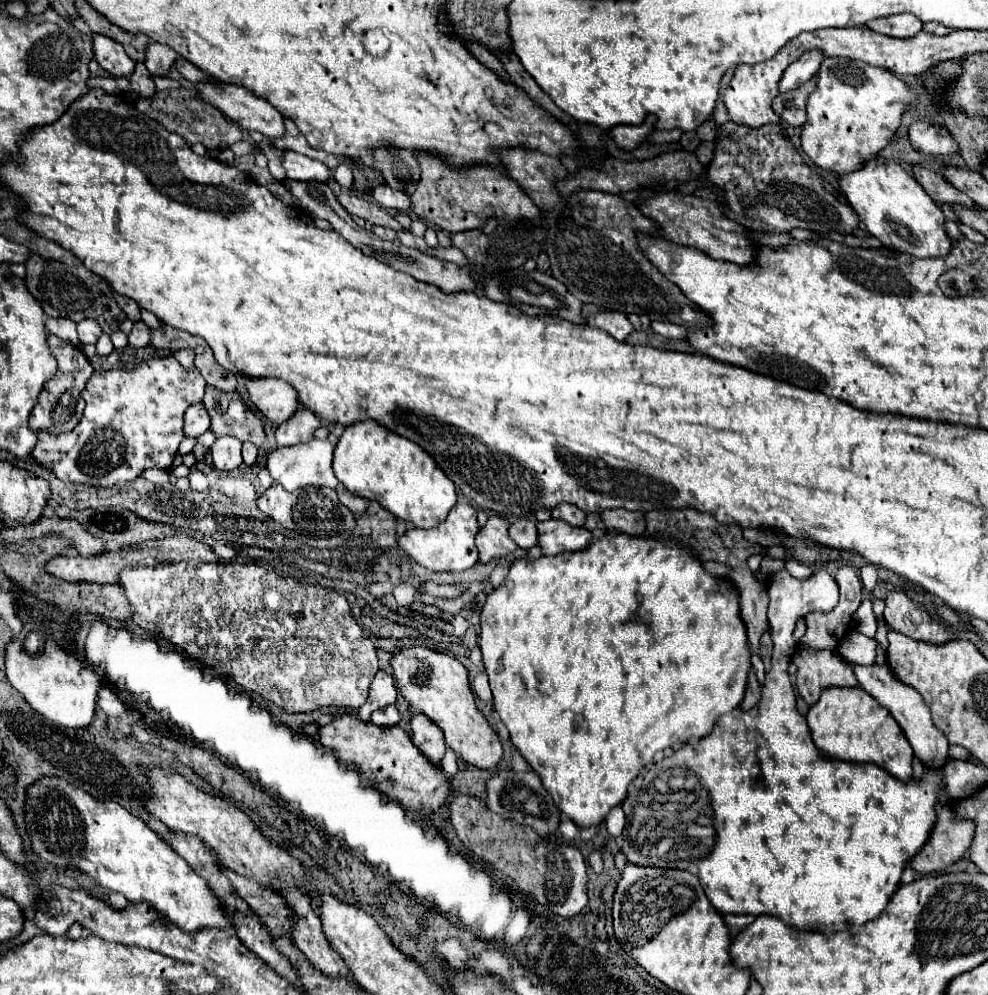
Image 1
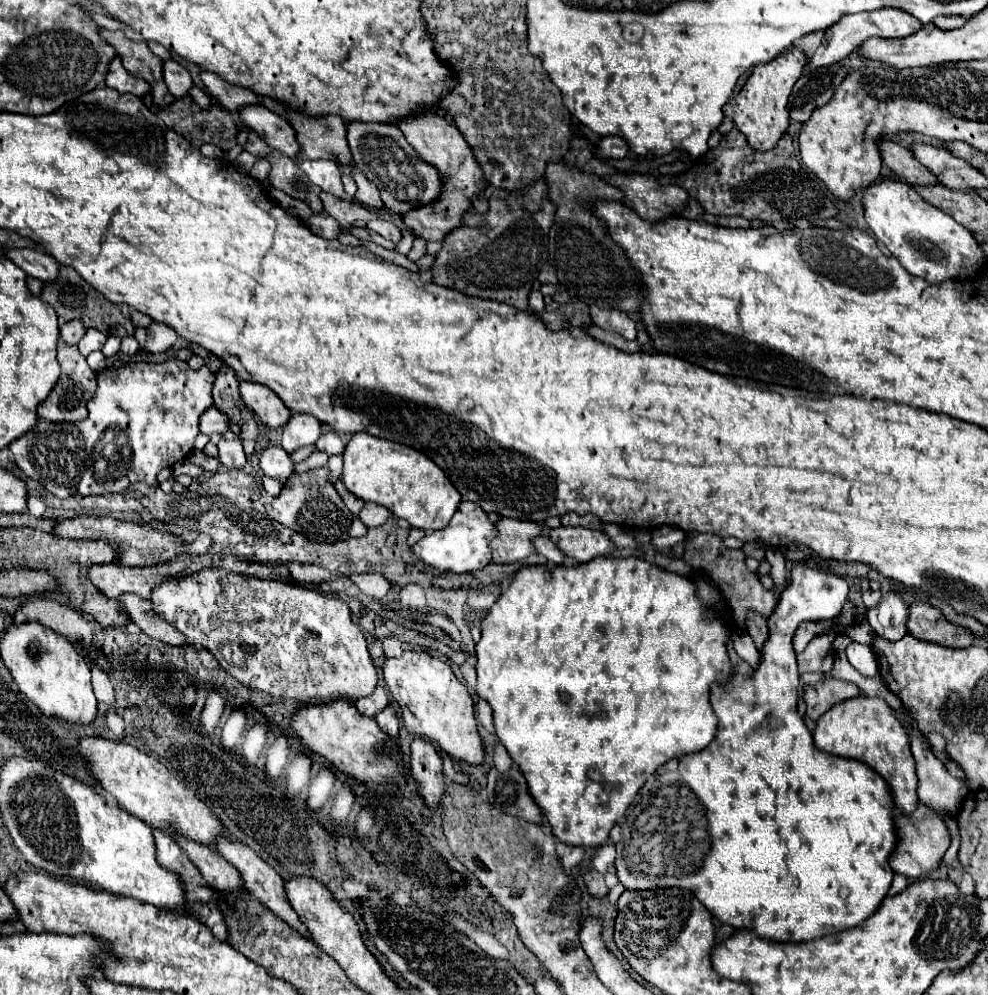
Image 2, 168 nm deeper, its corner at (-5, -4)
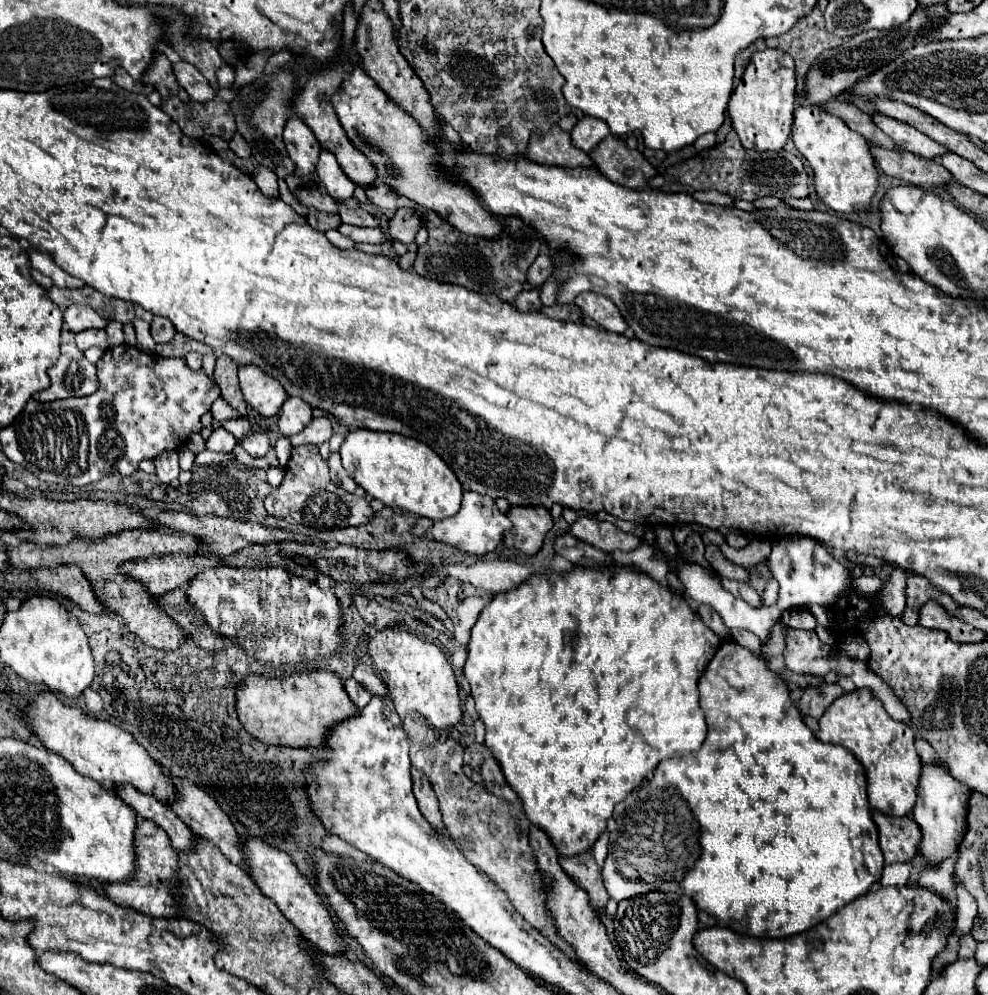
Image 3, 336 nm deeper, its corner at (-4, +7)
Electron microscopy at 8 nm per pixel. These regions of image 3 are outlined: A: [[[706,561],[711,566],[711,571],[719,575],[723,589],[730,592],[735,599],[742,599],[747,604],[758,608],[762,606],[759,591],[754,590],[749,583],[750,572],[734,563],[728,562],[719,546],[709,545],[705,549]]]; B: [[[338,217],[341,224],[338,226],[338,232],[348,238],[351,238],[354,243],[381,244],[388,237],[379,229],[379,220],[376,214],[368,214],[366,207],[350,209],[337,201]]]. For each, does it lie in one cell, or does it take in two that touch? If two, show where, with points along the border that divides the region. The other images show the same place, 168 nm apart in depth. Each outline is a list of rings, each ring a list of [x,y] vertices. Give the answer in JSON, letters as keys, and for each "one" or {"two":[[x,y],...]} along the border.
{"A":{"two":[[719,577],[724,576],[748,582]]},"B":{"two":[[341,223],[345,222],[354,226],[378,227]]}}

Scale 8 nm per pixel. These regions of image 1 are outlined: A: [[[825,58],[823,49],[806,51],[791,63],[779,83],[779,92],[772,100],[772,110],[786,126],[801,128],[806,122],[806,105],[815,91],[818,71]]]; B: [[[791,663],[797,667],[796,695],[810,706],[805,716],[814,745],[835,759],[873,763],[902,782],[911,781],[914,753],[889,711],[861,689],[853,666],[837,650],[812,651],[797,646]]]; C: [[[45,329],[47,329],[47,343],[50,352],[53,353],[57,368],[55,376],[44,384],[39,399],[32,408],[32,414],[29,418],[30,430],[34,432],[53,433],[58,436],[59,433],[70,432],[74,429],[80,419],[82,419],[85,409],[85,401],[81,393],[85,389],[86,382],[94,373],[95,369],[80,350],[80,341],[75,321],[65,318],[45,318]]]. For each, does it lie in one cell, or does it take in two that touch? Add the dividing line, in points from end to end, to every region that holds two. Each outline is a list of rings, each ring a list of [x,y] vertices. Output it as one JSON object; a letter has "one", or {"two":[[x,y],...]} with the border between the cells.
{"A":{"two":[[815,75],[795,88],[779,92]]},"B":{"two":[[858,686],[829,686],[819,695],[815,703],[810,706]]},"C":{"two":[[48,335],[50,333],[54,334],[61,340],[68,341],[79,347]]}}

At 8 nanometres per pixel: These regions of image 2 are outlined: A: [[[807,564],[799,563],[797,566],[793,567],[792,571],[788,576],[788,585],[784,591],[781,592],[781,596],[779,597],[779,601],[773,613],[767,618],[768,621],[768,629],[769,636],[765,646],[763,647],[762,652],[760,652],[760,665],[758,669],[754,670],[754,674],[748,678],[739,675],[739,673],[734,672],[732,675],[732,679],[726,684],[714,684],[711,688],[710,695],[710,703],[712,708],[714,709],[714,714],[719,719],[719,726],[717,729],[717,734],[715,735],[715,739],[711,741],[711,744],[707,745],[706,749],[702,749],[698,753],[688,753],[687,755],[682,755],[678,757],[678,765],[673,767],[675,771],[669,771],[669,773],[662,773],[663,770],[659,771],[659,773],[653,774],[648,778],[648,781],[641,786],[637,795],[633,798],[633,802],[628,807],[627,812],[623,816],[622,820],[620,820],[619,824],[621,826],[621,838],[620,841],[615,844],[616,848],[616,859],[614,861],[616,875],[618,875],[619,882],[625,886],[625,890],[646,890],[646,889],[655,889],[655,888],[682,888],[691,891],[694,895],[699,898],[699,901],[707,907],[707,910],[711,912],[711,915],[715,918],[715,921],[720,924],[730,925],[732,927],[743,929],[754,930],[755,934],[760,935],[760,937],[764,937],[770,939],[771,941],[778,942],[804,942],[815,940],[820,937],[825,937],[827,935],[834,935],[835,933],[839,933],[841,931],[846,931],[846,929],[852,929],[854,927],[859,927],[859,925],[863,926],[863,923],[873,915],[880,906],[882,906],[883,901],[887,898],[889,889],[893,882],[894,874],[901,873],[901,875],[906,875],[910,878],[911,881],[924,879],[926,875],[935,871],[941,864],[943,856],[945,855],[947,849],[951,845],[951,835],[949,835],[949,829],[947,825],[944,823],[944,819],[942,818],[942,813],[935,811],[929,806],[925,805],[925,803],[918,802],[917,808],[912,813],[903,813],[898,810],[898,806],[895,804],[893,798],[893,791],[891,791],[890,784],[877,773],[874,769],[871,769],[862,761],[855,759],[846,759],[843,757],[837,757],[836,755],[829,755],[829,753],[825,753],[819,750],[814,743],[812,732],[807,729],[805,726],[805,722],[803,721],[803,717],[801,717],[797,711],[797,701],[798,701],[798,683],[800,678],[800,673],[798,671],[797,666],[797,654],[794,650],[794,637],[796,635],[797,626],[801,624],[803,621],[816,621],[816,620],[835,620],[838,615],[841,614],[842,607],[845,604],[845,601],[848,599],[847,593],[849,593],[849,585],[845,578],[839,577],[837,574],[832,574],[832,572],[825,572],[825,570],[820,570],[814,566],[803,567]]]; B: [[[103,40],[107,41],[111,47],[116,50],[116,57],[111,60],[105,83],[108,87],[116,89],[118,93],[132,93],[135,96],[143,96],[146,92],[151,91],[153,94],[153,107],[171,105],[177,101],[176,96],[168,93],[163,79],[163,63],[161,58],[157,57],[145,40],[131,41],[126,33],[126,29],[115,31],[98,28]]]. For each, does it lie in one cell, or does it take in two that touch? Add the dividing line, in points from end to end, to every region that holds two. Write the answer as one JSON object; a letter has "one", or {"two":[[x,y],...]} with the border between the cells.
{"A":{"two":[[898,810],[893,817],[898,840],[889,858],[889,864],[894,873]]},"B":{"two":[[116,54],[121,58],[126,70],[140,76],[147,83],[150,90]]}}

